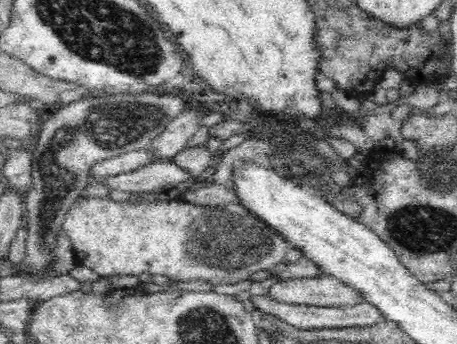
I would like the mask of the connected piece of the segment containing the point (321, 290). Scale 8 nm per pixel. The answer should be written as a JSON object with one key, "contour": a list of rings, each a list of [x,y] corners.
{"contour":[[[328,274],[314,278],[284,279],[273,284],[268,296],[286,304],[350,306],[365,302],[365,297]]]}

